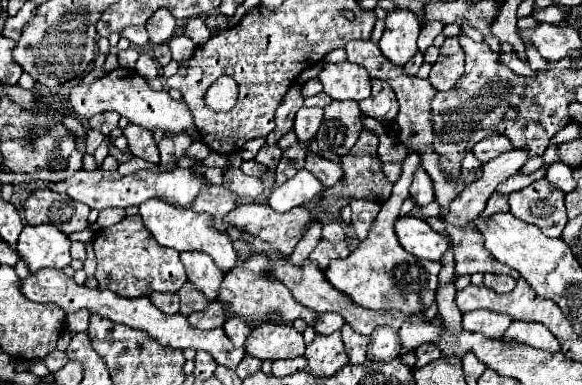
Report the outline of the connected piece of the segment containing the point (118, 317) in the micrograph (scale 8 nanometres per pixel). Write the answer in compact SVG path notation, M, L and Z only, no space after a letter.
M36 271L30 273L26 279L20 281L22 293L36 303L54 303L66 313L74 313L80 309L88 309L90 313L98 313L114 323L124 323L132 329L146 331L150 337L154 337L158 343L166 347L176 347L176 349L202 349L208 351L218 365L226 365L230 369L236 369L238 363L246 357L244 347L234 347L224 333L224 329L212 329L212 331L202 331L194 329L190 323L186 323L184 315L164 315L158 311L148 297L138 297L138 299L124 299L120 295L114 295L112 291L100 291L100 289L88 289L86 285L76 285L72 277L66 277L62 271Z

